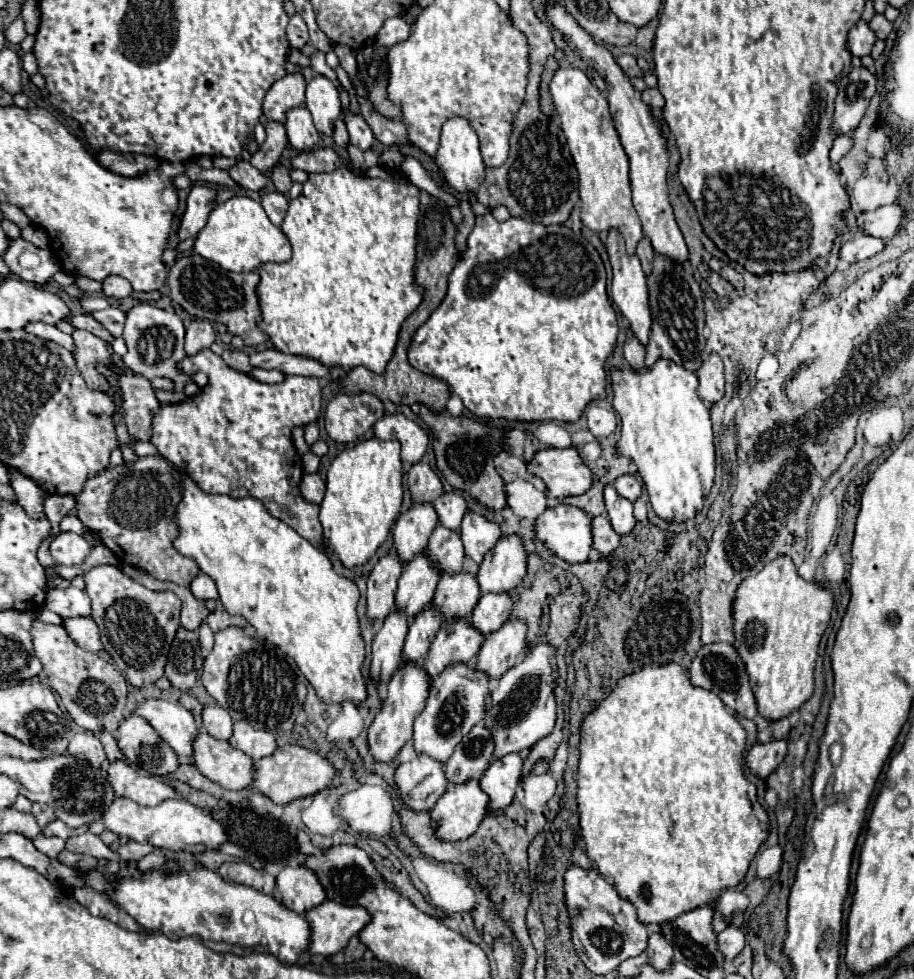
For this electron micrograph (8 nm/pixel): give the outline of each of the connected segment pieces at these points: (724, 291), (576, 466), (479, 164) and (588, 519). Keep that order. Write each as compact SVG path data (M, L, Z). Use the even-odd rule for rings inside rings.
M711 272L709 274L709 286L713 288L713 292L717 294L717 296L729 296L731 292L733 292L733 286L729 284L729 282L725 282L719 274L715 274L715 272Z
M573 446L565 450L541 450L527 468L547 484L549 498L585 494L593 484L593 470L589 470Z
M449 118L443 124L441 130L441 146L437 150L435 156L439 168L445 174L445 180L457 190L457 192L475 192L477 190L477 182L481 182L481 178L485 178L485 164L481 158L481 150L479 150L479 138L477 132L473 130L471 122L467 118Z
M559 504L547 508L535 522L537 536L545 546L567 562L587 562L593 546L593 516L585 510Z

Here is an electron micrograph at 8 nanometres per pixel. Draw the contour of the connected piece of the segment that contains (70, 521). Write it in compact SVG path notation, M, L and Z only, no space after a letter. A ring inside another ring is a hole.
M65 516L65 518L61 520L59 528L61 528L61 530L71 530L71 532L75 532L75 534L87 534L87 532L89 532L89 530L85 530L85 524L83 524L77 516Z

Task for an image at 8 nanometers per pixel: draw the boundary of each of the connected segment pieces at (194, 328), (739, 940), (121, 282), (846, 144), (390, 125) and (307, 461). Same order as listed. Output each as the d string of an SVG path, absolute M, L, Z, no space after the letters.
M193 320L185 334L185 352L189 356L199 354L201 350L207 350L215 342L215 338L217 334L207 320Z
M729 924L723 932L719 932L719 948L725 954L725 960L733 960L745 946L745 934L741 928Z
M109 276L109 278L103 280L103 294L107 298L121 300L121 298L131 296L131 292L133 292L131 284L125 278L121 278L121 276Z
M839 134L839 136L835 138L833 148L831 148L831 154L829 154L833 166L837 166L837 162L839 162L851 148L853 148L853 138L851 138L851 134Z
M357 98L359 100L359 108L361 108L361 116L365 118L365 122L369 122L369 128L373 130L375 138L385 144L385 146L397 146L397 144L405 144L407 140L407 128L401 120L389 120L389 118L381 118L381 114L373 114L373 106L369 106L367 98Z
M308 451L303 457L303 472L307 474L315 473L318 471L320 465L320 458L318 458L311 451Z

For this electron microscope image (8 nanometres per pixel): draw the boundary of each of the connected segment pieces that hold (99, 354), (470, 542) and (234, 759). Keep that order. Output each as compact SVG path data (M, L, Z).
M75 330L73 338L75 338L75 344L77 344L77 352L75 352L77 368L83 374L85 382L93 390L107 392L107 382L95 370L95 362L109 364L109 352L107 352L105 342L101 338L93 336L91 332L85 332L85 330Z
M467 512L461 524L461 540L465 546L465 554L471 556L477 564L483 560L485 552L489 552L501 536L499 524L487 520L479 512Z
M201 732L193 744L195 766L211 782L227 790L245 790L253 786L253 760L229 742L215 740Z

